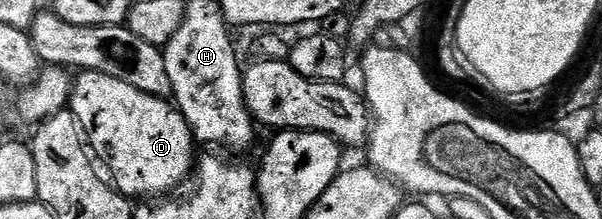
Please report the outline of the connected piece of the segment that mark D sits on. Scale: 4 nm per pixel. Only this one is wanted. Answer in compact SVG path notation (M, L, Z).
M84 71L73 80L68 107L78 118L89 150L106 162L113 186L131 200L138 201L141 195L146 201L153 200L153 195L169 196L169 191L191 178L196 167L194 134L173 102L152 97L111 75Z

